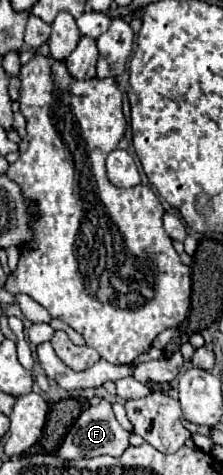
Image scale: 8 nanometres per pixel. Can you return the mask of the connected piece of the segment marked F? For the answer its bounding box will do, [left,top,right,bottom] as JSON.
[57,399,129,459]

